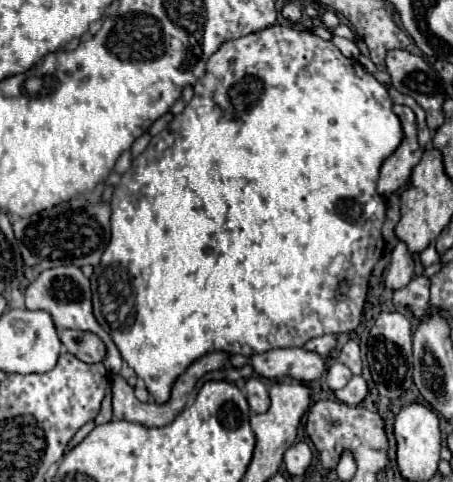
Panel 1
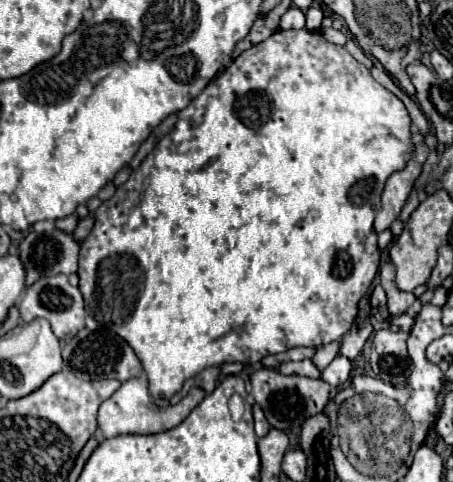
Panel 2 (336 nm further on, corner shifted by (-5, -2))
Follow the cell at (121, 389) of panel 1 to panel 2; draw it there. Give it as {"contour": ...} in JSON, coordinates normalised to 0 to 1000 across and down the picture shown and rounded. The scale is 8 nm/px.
{"contour":[[[291,784],[278,788],[238,830],[221,838],[216,851],[216,888],[230,900],[230,909],[252,909],[265,900],[344,900],[344,896],[366,896],[384,884],[393,884],[419,855],[433,846],[450,826],[446,805],[424,805],[411,826],[402,826],[393,838],[371,842],[362,851],[349,851],[336,838],[336,826],[327,817],[327,793],[313,784]]]}

